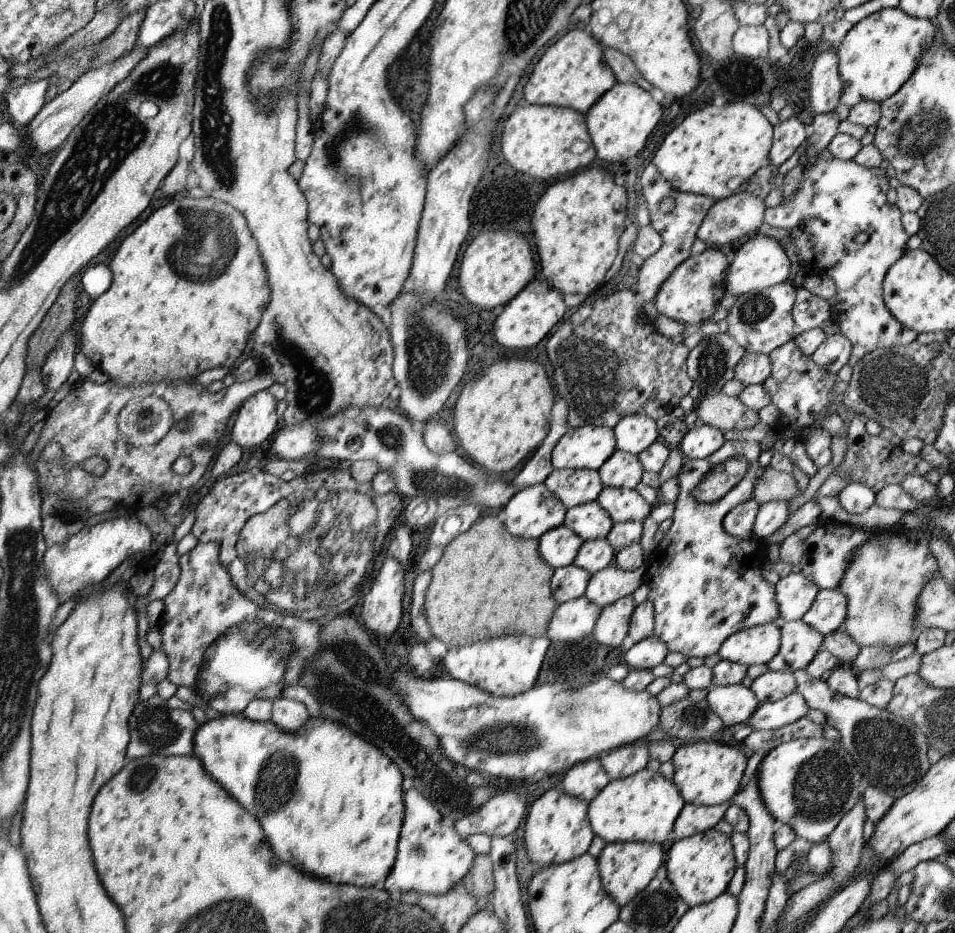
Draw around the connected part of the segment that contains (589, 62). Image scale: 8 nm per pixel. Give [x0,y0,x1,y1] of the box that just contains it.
[524,30,616,115]

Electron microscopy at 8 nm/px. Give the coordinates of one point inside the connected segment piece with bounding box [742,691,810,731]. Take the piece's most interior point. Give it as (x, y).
(770, 715)

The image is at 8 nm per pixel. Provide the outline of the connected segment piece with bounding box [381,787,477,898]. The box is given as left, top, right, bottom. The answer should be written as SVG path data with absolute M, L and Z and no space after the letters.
M416 787L403 792L403 799L404 820L397 854L394 866L381 887L386 892L392 892L394 898L410 891L440 896L454 890L454 886L470 872L477 855L466 838L461 838L456 832L455 821L451 817L442 816Z

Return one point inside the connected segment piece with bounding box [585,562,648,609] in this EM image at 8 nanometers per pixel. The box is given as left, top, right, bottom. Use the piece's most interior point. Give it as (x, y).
(606, 586)

